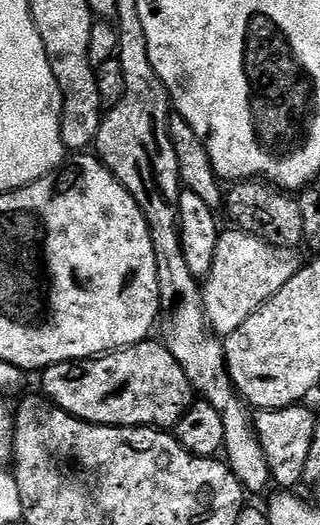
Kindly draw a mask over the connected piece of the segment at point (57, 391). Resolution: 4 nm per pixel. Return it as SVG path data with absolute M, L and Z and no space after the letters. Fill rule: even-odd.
M153 338L133 344L130 348L122 348L120 352L106 352L103 356L92 356L90 360L68 360L52 364L44 369L43 376L45 376L43 392L52 404L58 404L60 408L80 420L116 428L152 426L162 430L172 429L195 400L193 387L187 374L183 372L183 366L175 360L171 350L165 348L164 343Z

